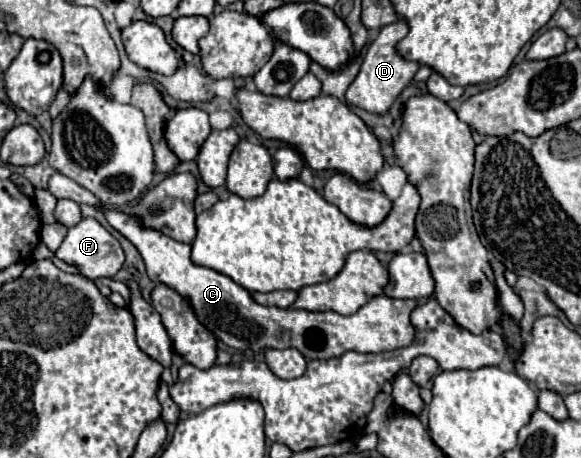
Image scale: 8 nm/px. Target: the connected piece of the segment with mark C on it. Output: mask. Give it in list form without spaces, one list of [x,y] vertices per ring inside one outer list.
[[[106,210],[106,220],[110,222],[112,228],[116,228],[122,236],[126,236],[142,254],[144,262],[146,262],[146,270],[148,276],[154,282],[162,282],[168,284],[170,288],[174,288],[176,292],[180,292],[182,296],[190,298],[198,320],[210,330],[214,332],[214,336],[218,340],[222,340],[226,346],[236,348],[236,350],[266,350],[266,348],[296,348],[298,352],[302,352],[302,356],[306,360],[314,360],[314,358],[334,358],[334,356],[342,356],[344,352],[362,352],[362,354],[378,354],[378,352],[386,352],[386,350],[396,350],[396,348],[404,348],[412,342],[414,338],[414,326],[410,324],[410,312],[414,310],[416,302],[414,300],[396,300],[396,298],[388,298],[384,294],[370,298],[356,314],[350,316],[342,316],[338,312],[308,312],[308,310],[284,310],[284,308],[274,308],[274,306],[260,306],[252,300],[250,292],[244,290],[242,286],[238,286],[234,280],[230,280],[228,276],[214,272],[210,268],[202,268],[196,266],[190,260],[190,246],[176,242],[168,236],[164,236],[162,232],[156,230],[146,230],[138,224],[138,220],[134,216],[128,216],[126,212],[120,210]]]

